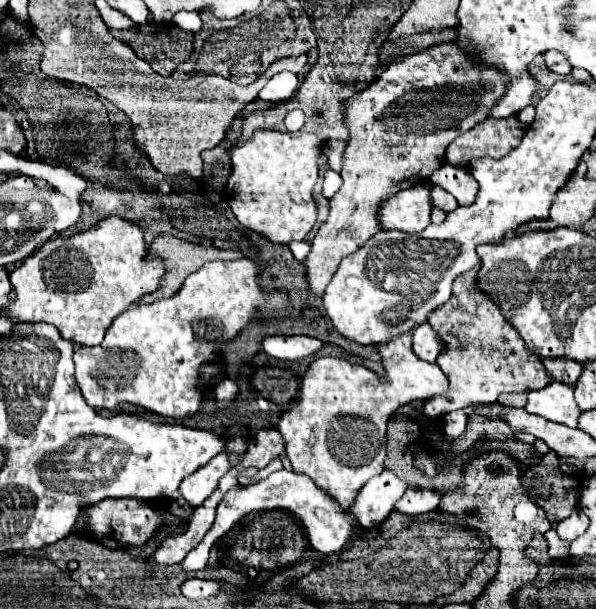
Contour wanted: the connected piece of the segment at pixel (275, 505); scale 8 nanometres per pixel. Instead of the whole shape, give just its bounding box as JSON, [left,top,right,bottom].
[179,469,357,573]

